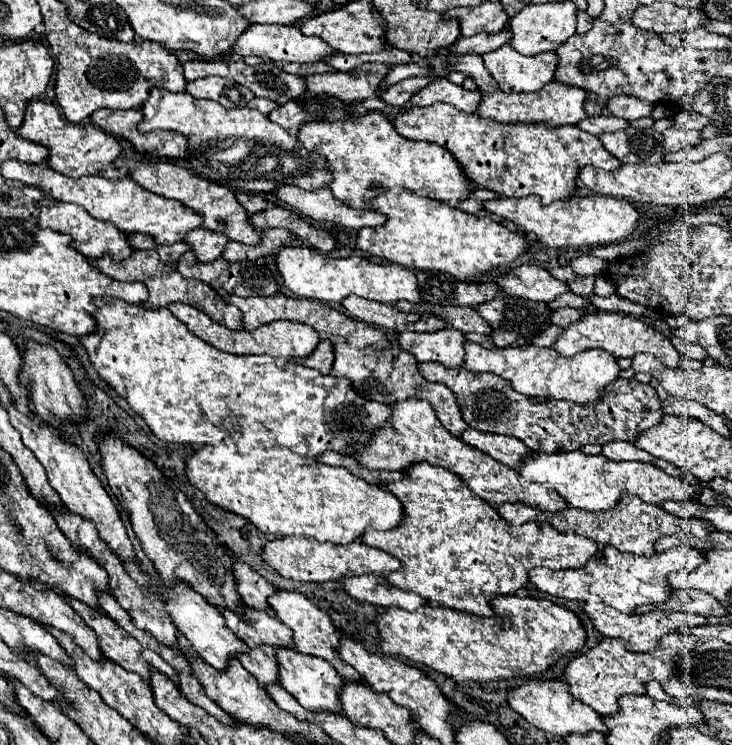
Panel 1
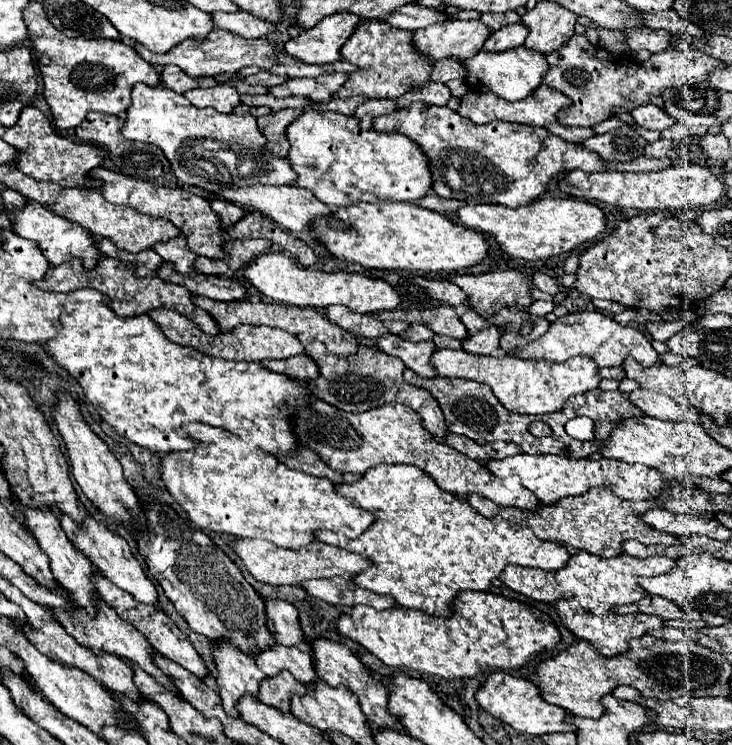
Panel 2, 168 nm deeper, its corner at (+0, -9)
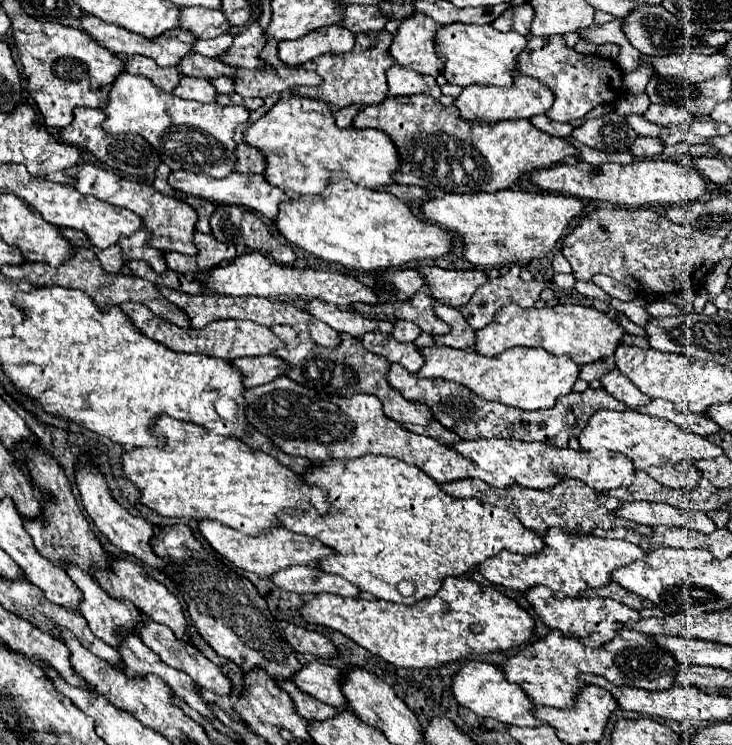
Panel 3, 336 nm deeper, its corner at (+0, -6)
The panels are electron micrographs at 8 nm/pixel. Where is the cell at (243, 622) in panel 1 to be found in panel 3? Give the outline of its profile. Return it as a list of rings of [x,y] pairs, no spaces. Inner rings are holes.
[[[312,662],[304,664],[302,670],[292,678],[292,682],[316,700],[334,706],[338,710],[348,708],[348,700],[342,694],[342,670],[330,664]]]

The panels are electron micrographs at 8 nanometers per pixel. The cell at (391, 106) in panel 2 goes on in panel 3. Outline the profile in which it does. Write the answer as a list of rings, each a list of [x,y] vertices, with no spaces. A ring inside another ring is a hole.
[[[348,106],[348,108],[342,108],[340,112],[336,112],[336,126],[338,128],[350,128],[352,126],[352,120],[358,112],[358,106]]]

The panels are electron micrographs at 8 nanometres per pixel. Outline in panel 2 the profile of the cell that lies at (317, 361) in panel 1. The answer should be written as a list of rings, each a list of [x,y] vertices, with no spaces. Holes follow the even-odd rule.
[[[306,353],[284,359],[284,361],[262,361],[262,365],[270,371],[284,373],[292,379],[316,379],[320,375],[320,369],[318,369],[316,361]]]

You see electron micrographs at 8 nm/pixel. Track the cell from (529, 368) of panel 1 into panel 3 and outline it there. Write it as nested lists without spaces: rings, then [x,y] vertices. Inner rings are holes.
[[[430,346],[420,350],[424,368],[418,370],[420,378],[442,378],[466,386],[484,400],[496,400],[506,406],[522,410],[552,408],[558,396],[572,390],[580,366],[570,356],[552,356],[542,348],[508,348],[496,356],[482,356],[478,352],[456,350],[448,346]]]

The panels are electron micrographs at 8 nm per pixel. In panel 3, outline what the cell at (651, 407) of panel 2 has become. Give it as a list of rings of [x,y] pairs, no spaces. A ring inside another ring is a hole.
[[[610,370],[608,374],[604,374],[600,378],[602,382],[602,388],[612,394],[616,400],[622,400],[626,406],[630,408],[636,408],[636,406],[644,406],[650,402],[648,396],[644,396],[622,372],[618,370]]]

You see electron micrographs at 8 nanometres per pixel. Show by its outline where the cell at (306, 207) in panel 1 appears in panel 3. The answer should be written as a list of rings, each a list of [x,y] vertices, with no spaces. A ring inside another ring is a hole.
[[[172,170],[170,176],[168,176],[168,184],[182,192],[182,194],[190,194],[190,196],[198,196],[198,198],[204,198],[204,200],[210,200],[214,204],[234,204],[234,206],[244,206],[244,208],[250,208],[270,220],[276,218],[276,212],[278,212],[278,204],[280,200],[288,200],[286,194],[282,194],[278,188],[270,186],[264,176],[236,176],[234,172],[228,174],[226,178],[212,178],[212,176],[204,176],[204,174],[192,174],[192,172],[186,172],[186,170]]]

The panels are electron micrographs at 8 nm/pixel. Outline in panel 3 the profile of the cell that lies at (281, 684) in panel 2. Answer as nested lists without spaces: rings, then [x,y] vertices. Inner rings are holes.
[[[284,680],[284,684],[278,684],[284,692],[290,694],[290,698],[294,700],[296,704],[296,710],[302,718],[306,720],[318,720],[318,722],[324,722],[324,720],[330,720],[338,714],[336,708],[328,706],[328,704],[320,704],[320,700],[304,694],[292,680]]]

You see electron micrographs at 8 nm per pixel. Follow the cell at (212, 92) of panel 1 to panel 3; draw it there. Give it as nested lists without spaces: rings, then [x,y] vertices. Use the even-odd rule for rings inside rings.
[[[182,76],[178,86],[172,90],[172,94],[178,98],[188,98],[196,102],[214,102],[216,100],[216,88],[208,80],[192,78],[192,76]]]

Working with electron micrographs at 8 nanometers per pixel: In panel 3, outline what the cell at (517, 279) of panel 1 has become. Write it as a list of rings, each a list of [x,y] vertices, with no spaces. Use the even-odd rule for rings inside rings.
[[[418,266],[416,270],[424,276],[428,294],[440,304],[454,308],[466,304],[472,292],[488,282],[482,270],[444,270],[438,266]]]

